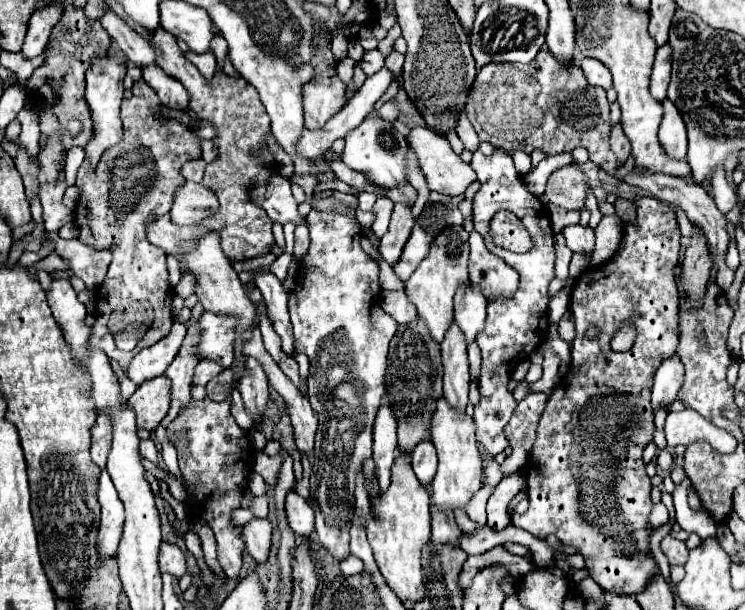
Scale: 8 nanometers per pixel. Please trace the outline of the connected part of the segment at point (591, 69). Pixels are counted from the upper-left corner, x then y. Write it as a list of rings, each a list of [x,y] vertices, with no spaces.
[[[581,56],[579,58],[579,66],[585,72],[587,80],[591,86],[601,86],[601,88],[611,88],[611,72],[603,62],[597,62],[595,58],[587,58]]]

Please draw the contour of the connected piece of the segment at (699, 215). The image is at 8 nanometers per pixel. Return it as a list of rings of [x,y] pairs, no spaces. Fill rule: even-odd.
[[[633,170],[633,172],[629,172],[629,174],[623,178],[623,182],[631,184],[631,186],[637,186],[637,188],[643,188],[643,190],[649,192],[651,196],[655,196],[655,198],[667,202],[667,204],[679,204],[679,206],[685,210],[685,214],[689,216],[689,220],[691,220],[693,224],[699,224],[699,226],[703,228],[703,232],[705,232],[705,236],[707,236],[707,242],[709,242],[709,250],[711,250],[711,254],[713,254],[715,266],[719,264],[719,260],[725,258],[727,244],[729,244],[729,234],[727,234],[727,228],[725,228],[725,226],[727,226],[727,218],[725,218],[725,214],[721,214],[721,212],[717,210],[713,198],[709,196],[709,192],[707,192],[703,186],[693,184],[693,182],[687,182],[685,178],[675,178],[675,176],[657,174],[657,172],[653,174],[653,172],[649,172],[649,170],[641,170],[641,172],[639,172],[639,170]]]

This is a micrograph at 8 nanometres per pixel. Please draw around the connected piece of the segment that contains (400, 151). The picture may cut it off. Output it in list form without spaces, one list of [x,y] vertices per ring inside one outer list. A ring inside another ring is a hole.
[[[369,112],[369,116],[345,136],[345,152],[343,152],[343,162],[357,172],[363,172],[369,180],[383,188],[393,188],[397,184],[407,184],[405,178],[405,150],[407,150],[407,140],[401,136],[397,130],[391,128],[393,122],[385,122],[381,116]]]

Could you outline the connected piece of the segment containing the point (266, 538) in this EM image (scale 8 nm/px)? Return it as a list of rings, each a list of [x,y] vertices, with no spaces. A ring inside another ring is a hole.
[[[253,518],[243,526],[243,540],[245,540],[245,550],[247,554],[253,556],[257,564],[265,564],[269,558],[271,550],[271,534],[273,526],[269,520]]]

